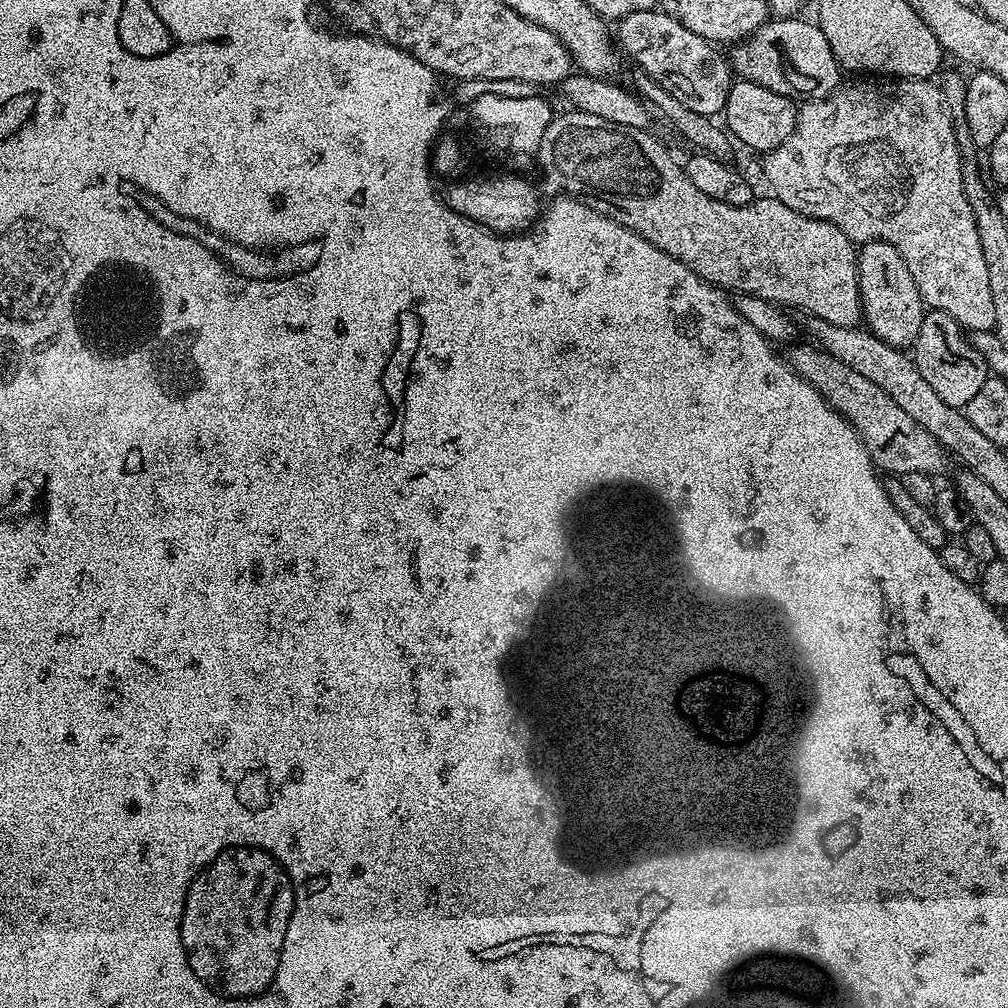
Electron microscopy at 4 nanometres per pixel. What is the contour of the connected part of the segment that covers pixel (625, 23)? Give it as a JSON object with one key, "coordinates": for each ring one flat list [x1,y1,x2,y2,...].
{"coordinates":[[656,8,626,14,619,20,618,28,619,47,622,52,624,47,625,54,633,60,637,69,648,74,654,82,658,82,658,85,695,113,711,118,723,113,728,91,734,83,734,73,729,61,725,57,723,60,709,41,694,34,694,30,686,30,682,22]]}

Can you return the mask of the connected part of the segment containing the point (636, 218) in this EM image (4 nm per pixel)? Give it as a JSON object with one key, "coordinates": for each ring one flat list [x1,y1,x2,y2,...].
{"coordinates":[[575,110,567,111,562,113,561,116,560,113,553,115,552,121,544,134,542,152,543,155,546,154,552,159,557,174,564,179,565,186,569,188,565,189,573,197,583,200,585,204,589,204,594,210,598,210,598,214,609,216,614,222,634,230,642,238,646,238,646,242,658,246,658,250,670,254,670,258,685,264,693,274,699,276,707,284,714,284,717,288,727,290,729,293,745,292,746,294,754,294,758,298,766,298,771,304,779,304,788,310,801,308,804,314,817,316,826,322,834,322,834,326,855,328,861,323,860,291,858,290,858,278,856,277,856,253,858,248,849,236,842,234,842,230,838,230,838,226,834,226,825,220,815,220,809,216,804,216,798,210,790,210,790,206,786,206,782,201,775,198,767,198,768,200,753,198,746,206,726,206,726,202,718,202,718,198,706,198,706,194,702,194,702,190,698,190,698,186,694,186,694,182,690,182,690,178,684,173,683,163,679,159,676,161,651,136,651,131,635,128,634,126,618,126,618,122,598,118,598,114,586,114]]}

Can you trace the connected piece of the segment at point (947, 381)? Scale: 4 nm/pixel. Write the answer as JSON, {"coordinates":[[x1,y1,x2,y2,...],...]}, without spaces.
{"coordinates":[[925,311,922,330,918,330,914,345,914,359,922,378,930,382,934,394,938,394,942,402,961,410,966,406,966,402,970,402,970,398,974,398,974,393,990,375,988,363,984,361,982,354,973,346,957,320,950,318,950,314,945,312]]}

